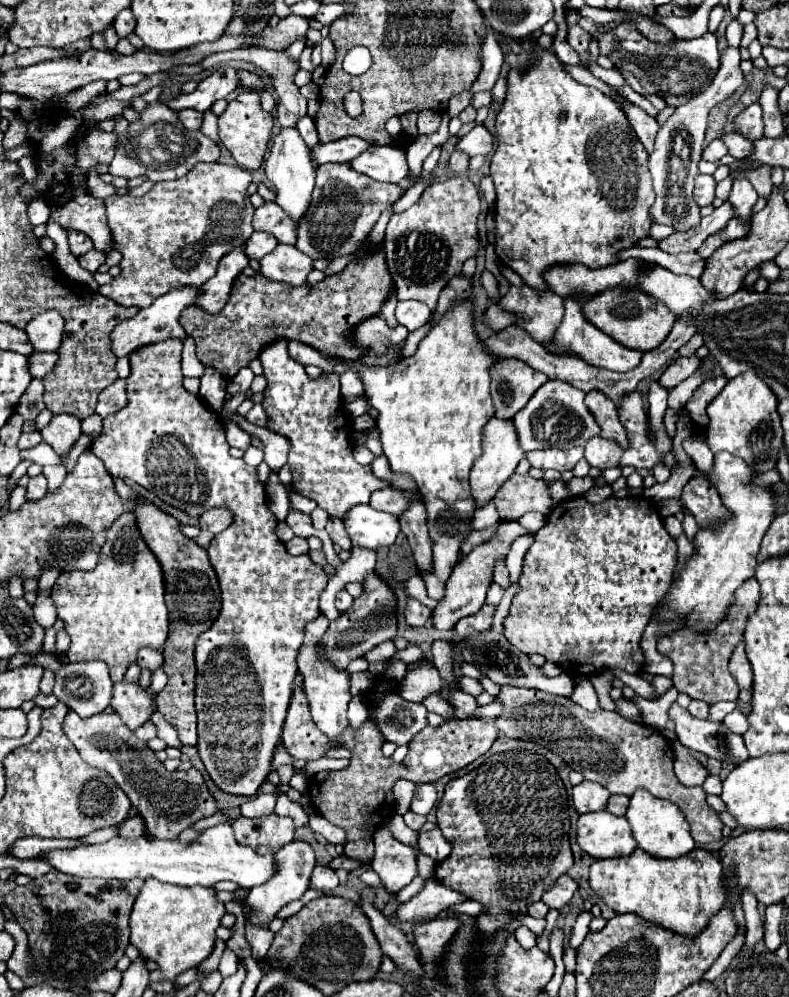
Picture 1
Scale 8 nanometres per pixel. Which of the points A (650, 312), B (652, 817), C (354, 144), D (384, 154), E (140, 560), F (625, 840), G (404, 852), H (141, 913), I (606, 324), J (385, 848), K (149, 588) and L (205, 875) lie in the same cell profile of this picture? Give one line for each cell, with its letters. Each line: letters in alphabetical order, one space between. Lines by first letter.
A I
B
C
D
E K
F
G J
H
L

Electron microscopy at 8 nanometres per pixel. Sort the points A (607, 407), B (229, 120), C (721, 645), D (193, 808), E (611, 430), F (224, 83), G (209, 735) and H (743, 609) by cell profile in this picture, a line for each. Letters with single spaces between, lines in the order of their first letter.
A E
B
C H
D
F
G

